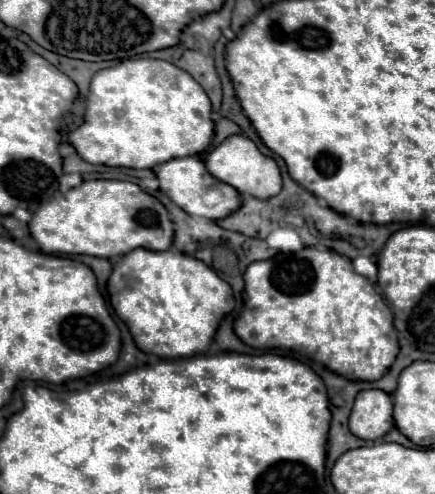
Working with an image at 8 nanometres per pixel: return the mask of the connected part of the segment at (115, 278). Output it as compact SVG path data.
M133 249L123 255L107 279L109 303L129 327L135 345L161 359L191 357L207 351L223 315L233 305L233 291L203 261L179 251Z

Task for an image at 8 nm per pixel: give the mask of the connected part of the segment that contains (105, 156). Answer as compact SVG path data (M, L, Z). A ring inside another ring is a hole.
M141 57L93 75L83 123L69 133L69 143L93 165L153 169L169 159L205 151L211 137L211 101L203 87L169 61Z

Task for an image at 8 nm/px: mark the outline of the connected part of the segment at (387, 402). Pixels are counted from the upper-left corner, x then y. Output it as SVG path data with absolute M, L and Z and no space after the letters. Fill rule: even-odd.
M381 389L359 391L351 409L349 429L365 441L381 439L393 429L393 401Z

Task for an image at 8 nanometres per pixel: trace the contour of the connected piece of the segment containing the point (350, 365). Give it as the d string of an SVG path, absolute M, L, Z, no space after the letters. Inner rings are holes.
M303 247L301 251L295 251L295 253L279 253L275 255L273 259L265 259L265 261L255 261L251 263L247 269L245 269L245 305L239 313L239 317L235 319L233 323L233 329L237 333L237 337L247 343L249 347L255 347L255 349L299 349L301 353L305 353L309 359L313 361L319 361L323 363L325 367L329 367L331 371L347 377L347 379L359 379L359 381L377 381L383 377L383 373L393 365L397 353L399 353L399 343L397 343L397 331L393 327L393 313L391 309L385 305L383 297L375 291L373 283L355 273L353 271L353 265L351 265L351 259L345 257L345 255L339 255L331 249L315 249L315 247Z

